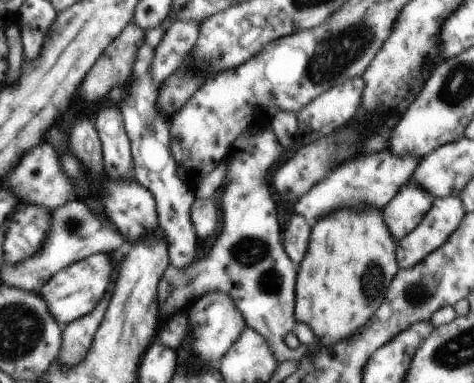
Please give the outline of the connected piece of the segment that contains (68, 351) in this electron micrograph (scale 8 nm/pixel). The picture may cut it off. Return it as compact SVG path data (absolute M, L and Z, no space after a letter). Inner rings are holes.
M116 279L111 285L111 289L107 291L107 295L100 299L95 309L84 315L83 318L76 319L75 322L68 323L63 328L63 342L61 344L59 360L62 366L75 365L81 361L81 357L87 353L93 335L100 327L100 323L104 321L104 315L107 313L109 302L112 295L116 291Z

